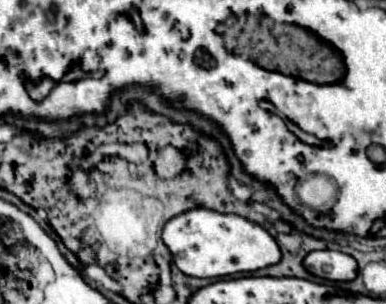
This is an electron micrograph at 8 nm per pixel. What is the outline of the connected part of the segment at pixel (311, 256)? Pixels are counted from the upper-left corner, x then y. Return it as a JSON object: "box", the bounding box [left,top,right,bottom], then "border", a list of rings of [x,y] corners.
{"box":[302,251,358,281],"border":[[[310,251],[302,265],[312,275],[330,281],[352,281],[358,275],[356,259],[342,251]]]}

